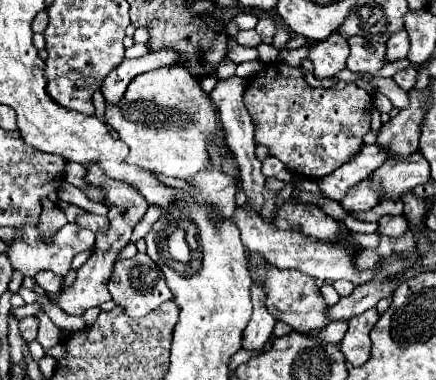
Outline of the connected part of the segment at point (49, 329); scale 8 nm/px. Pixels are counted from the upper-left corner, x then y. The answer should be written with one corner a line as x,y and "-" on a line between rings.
37,312
35,318
39,320
39,334
37,334
37,340
41,342
43,348
51,348
55,344
59,344
59,328
49,320
47,314
43,312

